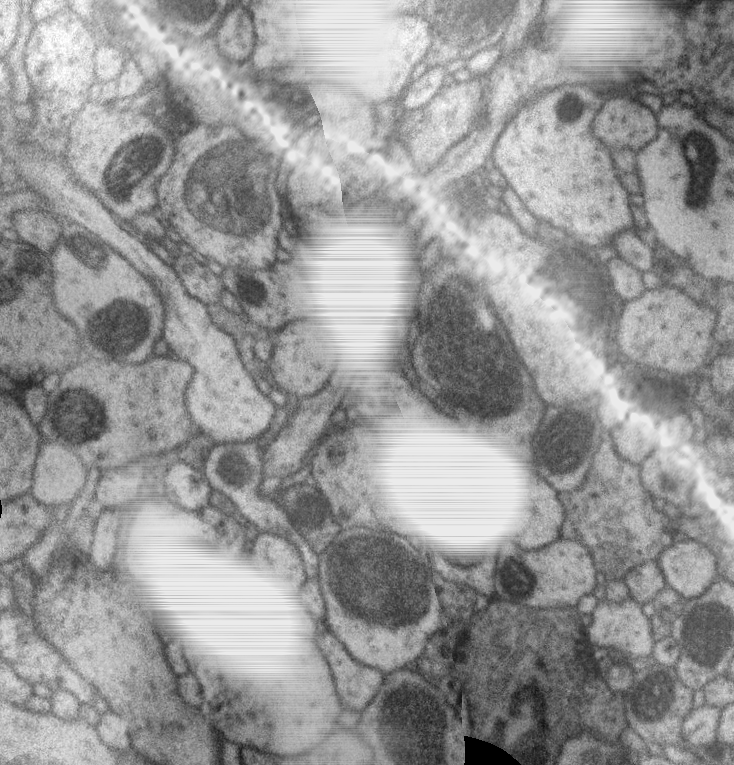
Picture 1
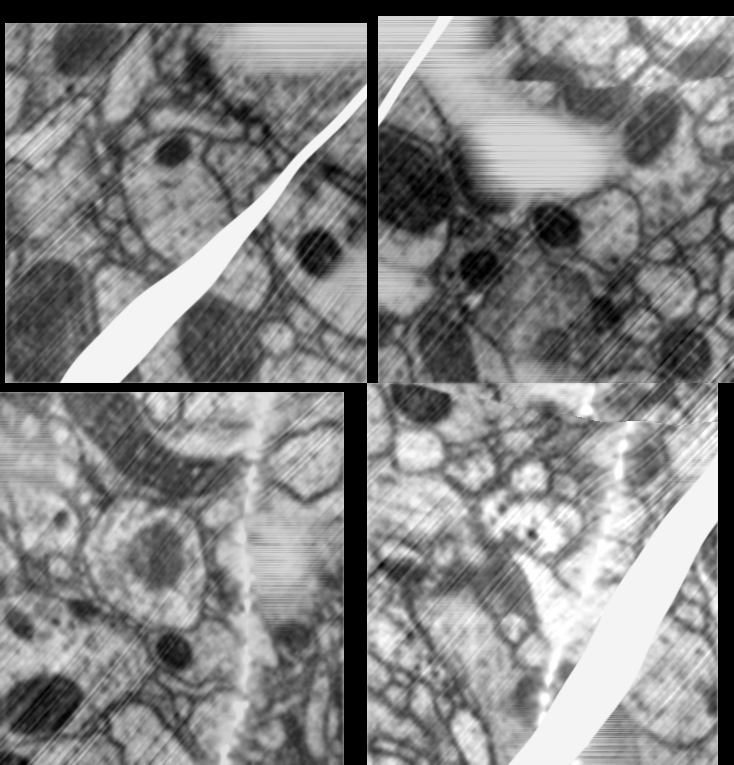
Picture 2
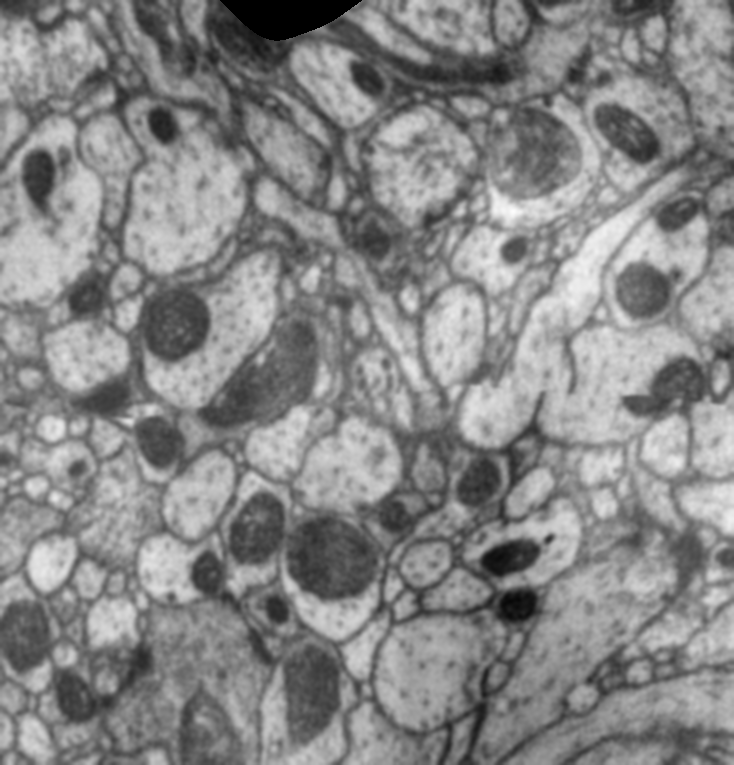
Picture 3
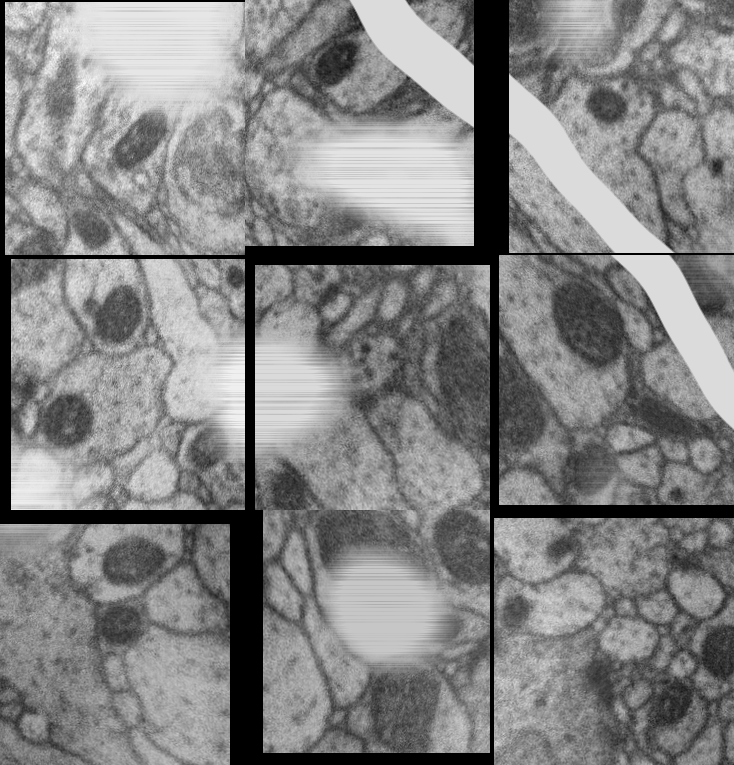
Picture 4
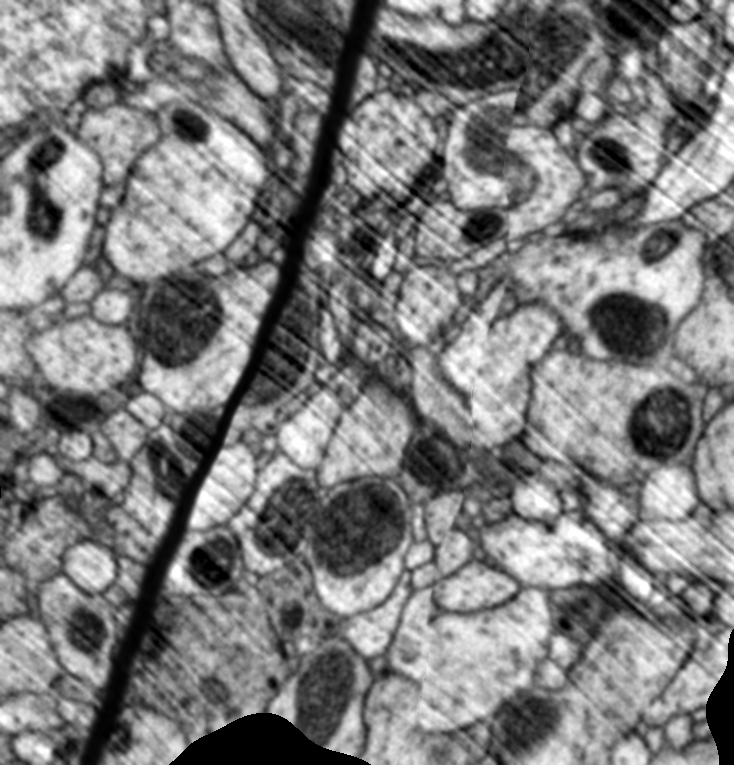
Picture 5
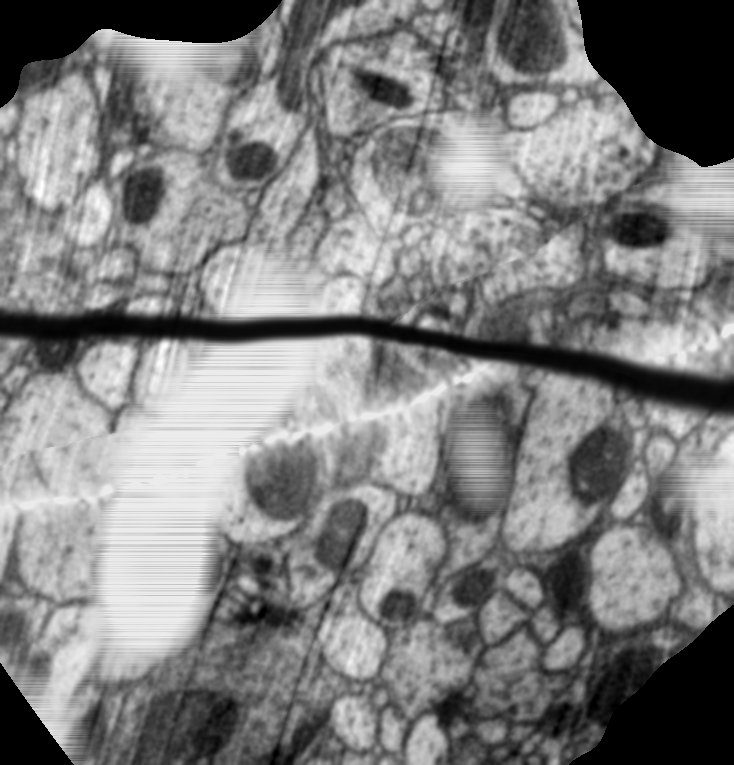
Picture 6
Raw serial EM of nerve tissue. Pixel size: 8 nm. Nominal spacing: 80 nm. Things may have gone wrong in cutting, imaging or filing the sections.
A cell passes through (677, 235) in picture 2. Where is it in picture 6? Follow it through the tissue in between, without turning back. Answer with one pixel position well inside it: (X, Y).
(393, 730)

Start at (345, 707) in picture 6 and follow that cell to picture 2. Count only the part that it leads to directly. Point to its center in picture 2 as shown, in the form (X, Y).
(672, 289)

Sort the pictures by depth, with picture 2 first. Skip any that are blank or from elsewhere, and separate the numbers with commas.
2, 5, 1, 3, 4, 6

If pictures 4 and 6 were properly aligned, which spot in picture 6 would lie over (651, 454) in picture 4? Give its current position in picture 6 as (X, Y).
(520, 614)

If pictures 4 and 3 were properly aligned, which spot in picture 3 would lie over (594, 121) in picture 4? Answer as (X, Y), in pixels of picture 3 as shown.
(182, 138)

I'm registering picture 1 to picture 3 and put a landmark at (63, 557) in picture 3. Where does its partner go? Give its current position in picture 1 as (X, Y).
(676, 565)

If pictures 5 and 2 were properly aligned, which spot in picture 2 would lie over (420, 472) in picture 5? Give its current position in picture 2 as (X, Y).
(650, 471)

